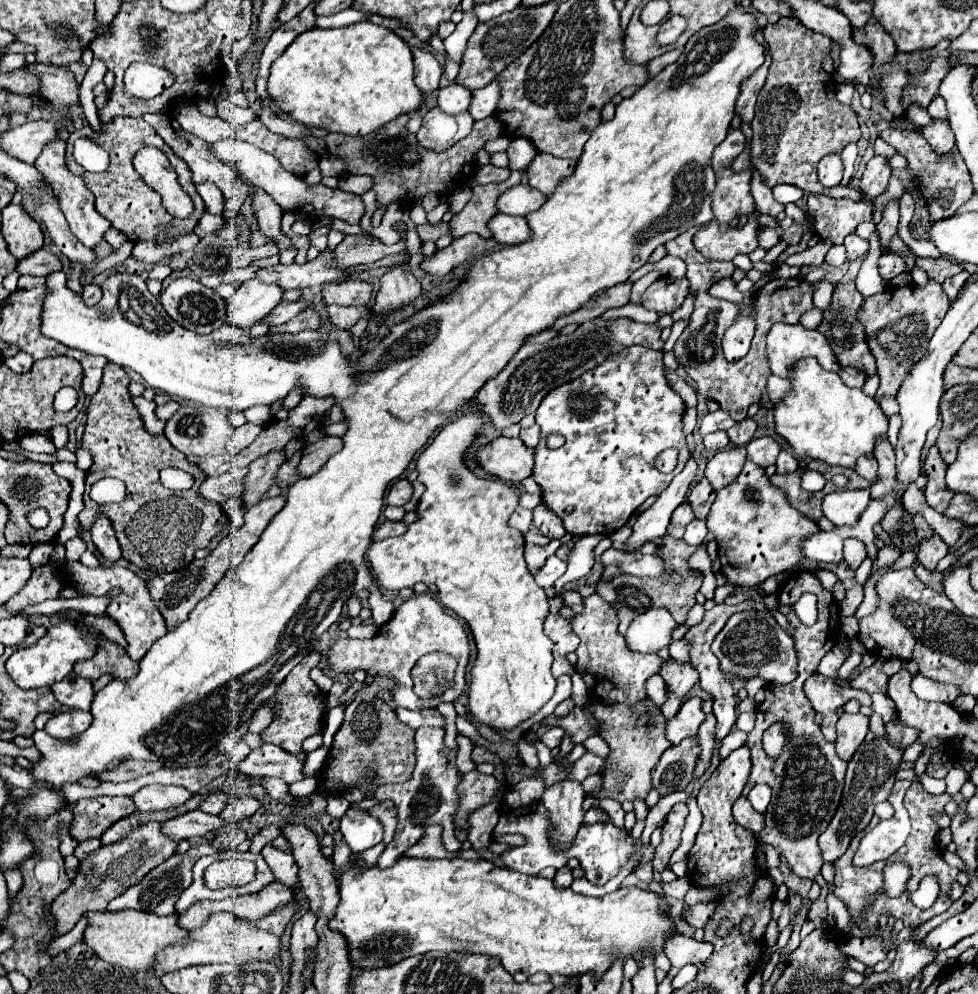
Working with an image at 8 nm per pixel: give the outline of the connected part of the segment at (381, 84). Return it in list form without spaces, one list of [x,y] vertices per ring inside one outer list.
[[[371,21],[353,23],[341,29],[315,27],[301,33],[271,65],[267,89],[277,99],[281,111],[289,113],[295,121],[343,135],[373,133],[401,115],[417,113],[423,103],[423,91],[415,85],[409,45],[391,29],[375,25]]]

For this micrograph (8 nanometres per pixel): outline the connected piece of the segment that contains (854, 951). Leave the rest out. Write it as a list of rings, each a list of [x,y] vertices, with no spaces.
[[[849,937],[849,939],[839,939],[837,941],[837,949],[849,957],[859,959],[861,963],[865,963],[867,967],[873,967],[875,963],[883,961],[887,955],[881,947],[881,943],[875,937]]]

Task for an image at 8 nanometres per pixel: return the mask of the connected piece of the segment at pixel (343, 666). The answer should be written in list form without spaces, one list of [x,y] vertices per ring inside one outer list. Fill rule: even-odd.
[[[421,593],[415,595],[393,613],[393,617],[383,623],[377,631],[375,637],[371,639],[335,639],[329,649],[323,653],[327,657],[327,663],[333,671],[337,673],[353,673],[355,669],[365,669],[369,675],[389,675],[397,681],[397,687],[391,691],[393,699],[397,705],[405,709],[429,709],[437,707],[439,703],[445,701],[455,701],[465,687],[465,667],[469,659],[469,641],[467,633],[459,621],[457,615],[449,615],[435,599],[431,593]],[[431,651],[445,651],[457,659],[457,671],[455,671],[455,681],[453,685],[439,697],[431,699],[421,699],[413,691],[413,679],[411,679],[411,667],[419,661],[421,655],[431,653]]]

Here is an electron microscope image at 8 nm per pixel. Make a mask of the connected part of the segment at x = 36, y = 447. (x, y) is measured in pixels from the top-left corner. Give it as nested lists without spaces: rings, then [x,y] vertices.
[[[35,433],[31,437],[29,435],[23,437],[19,441],[19,445],[21,445],[23,451],[31,451],[31,453],[51,453],[53,455],[57,451],[53,441],[49,437],[45,437],[45,435],[39,435],[39,433]]]

